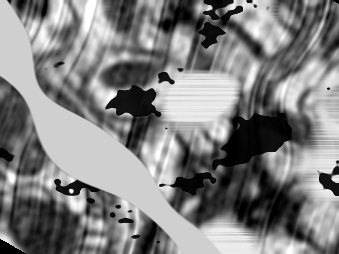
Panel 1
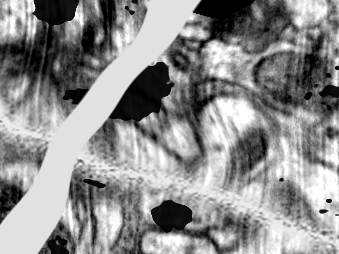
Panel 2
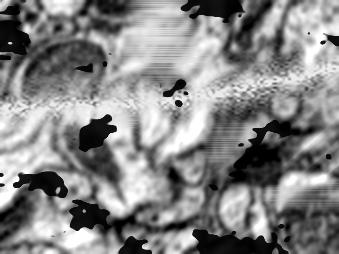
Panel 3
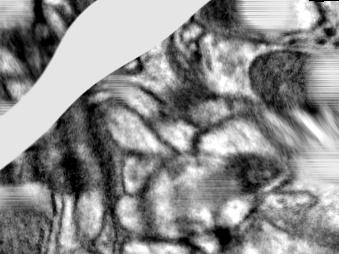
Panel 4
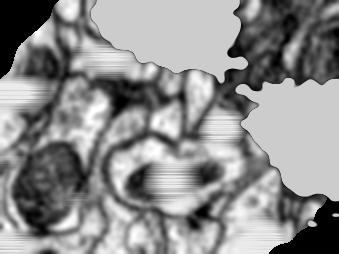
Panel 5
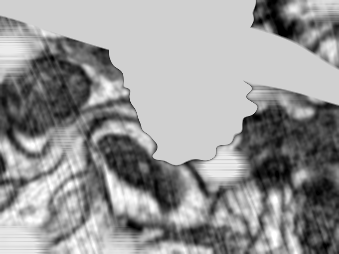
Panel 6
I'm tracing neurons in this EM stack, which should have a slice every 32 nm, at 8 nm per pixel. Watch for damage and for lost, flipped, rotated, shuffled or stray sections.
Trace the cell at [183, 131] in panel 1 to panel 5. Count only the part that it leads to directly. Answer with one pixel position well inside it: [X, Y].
[170, 84]

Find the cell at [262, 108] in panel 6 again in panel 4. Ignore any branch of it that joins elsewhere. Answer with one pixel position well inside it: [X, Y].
[94, 98]

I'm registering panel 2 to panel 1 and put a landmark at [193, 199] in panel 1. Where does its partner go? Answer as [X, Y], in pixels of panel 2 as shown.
[99, 42]

